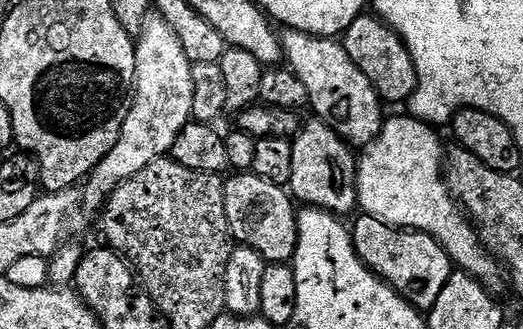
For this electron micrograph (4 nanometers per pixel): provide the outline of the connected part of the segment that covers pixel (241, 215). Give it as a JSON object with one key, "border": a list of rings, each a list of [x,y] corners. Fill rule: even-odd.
{"border":[[[236,173],[231,177],[233,179],[224,179],[224,208],[229,236],[239,246],[249,247],[251,251],[260,255],[265,264],[291,264],[298,241],[298,211],[291,194],[285,188],[278,187],[255,173]]]}

